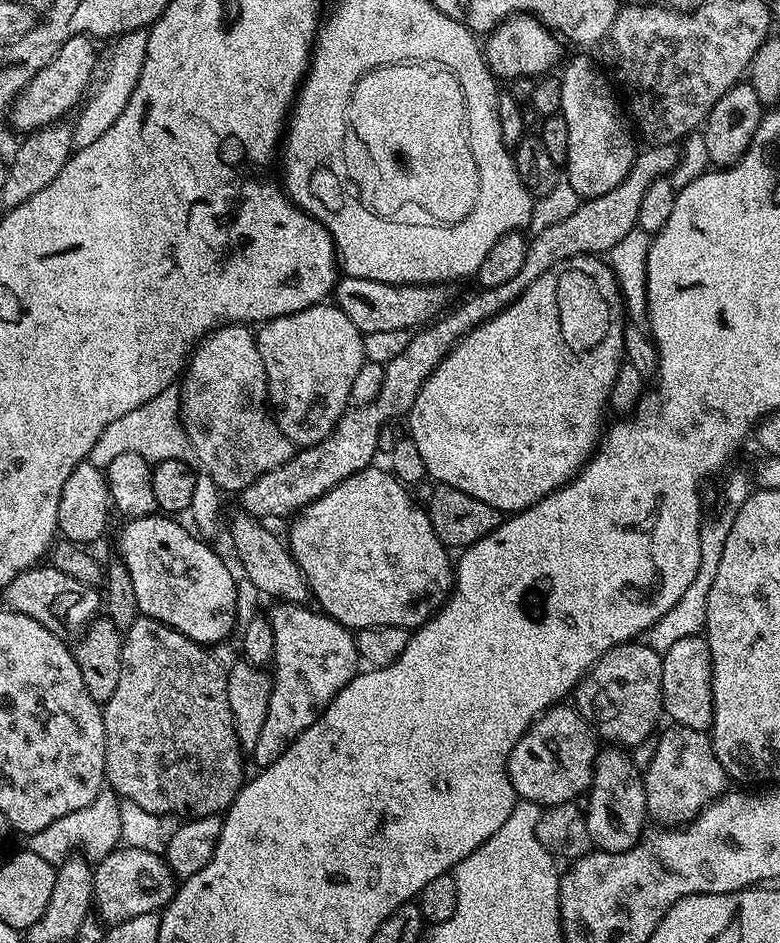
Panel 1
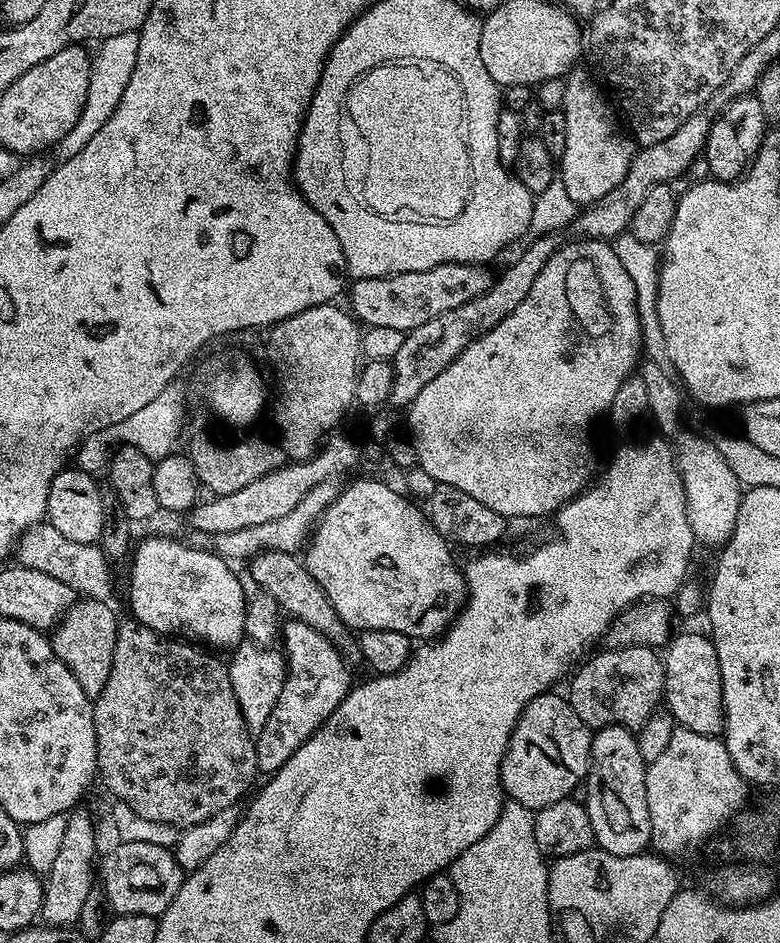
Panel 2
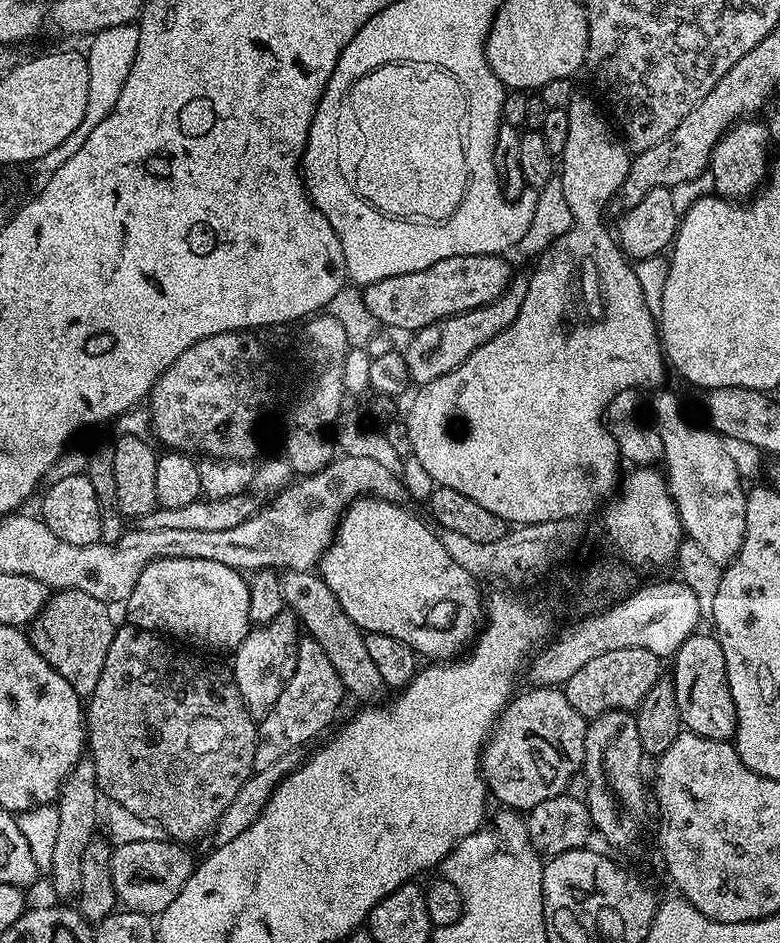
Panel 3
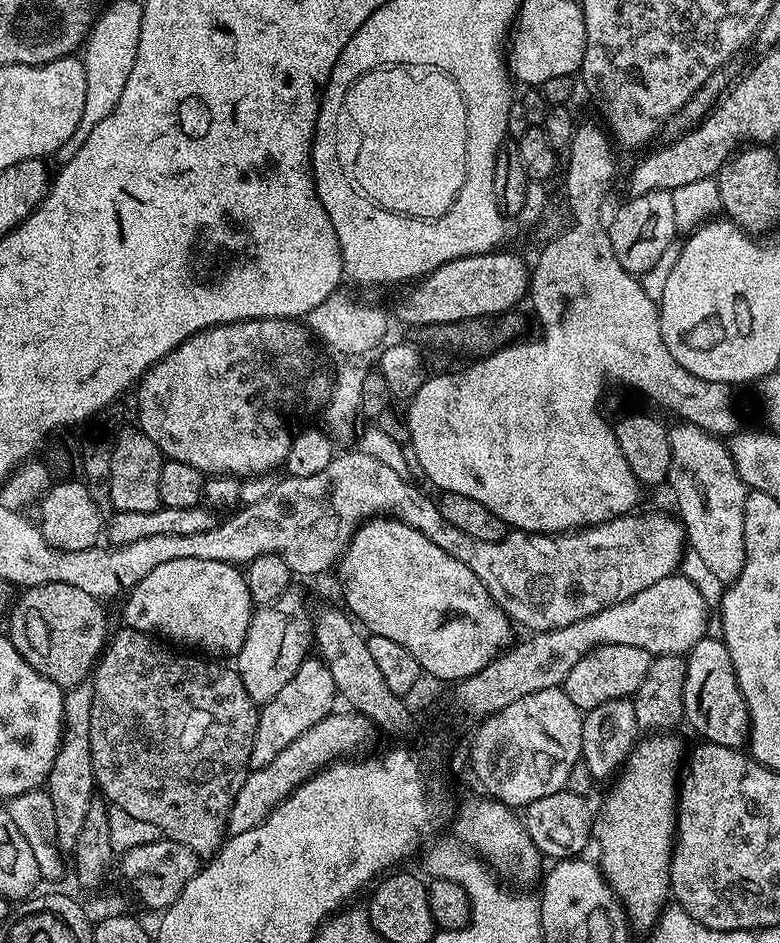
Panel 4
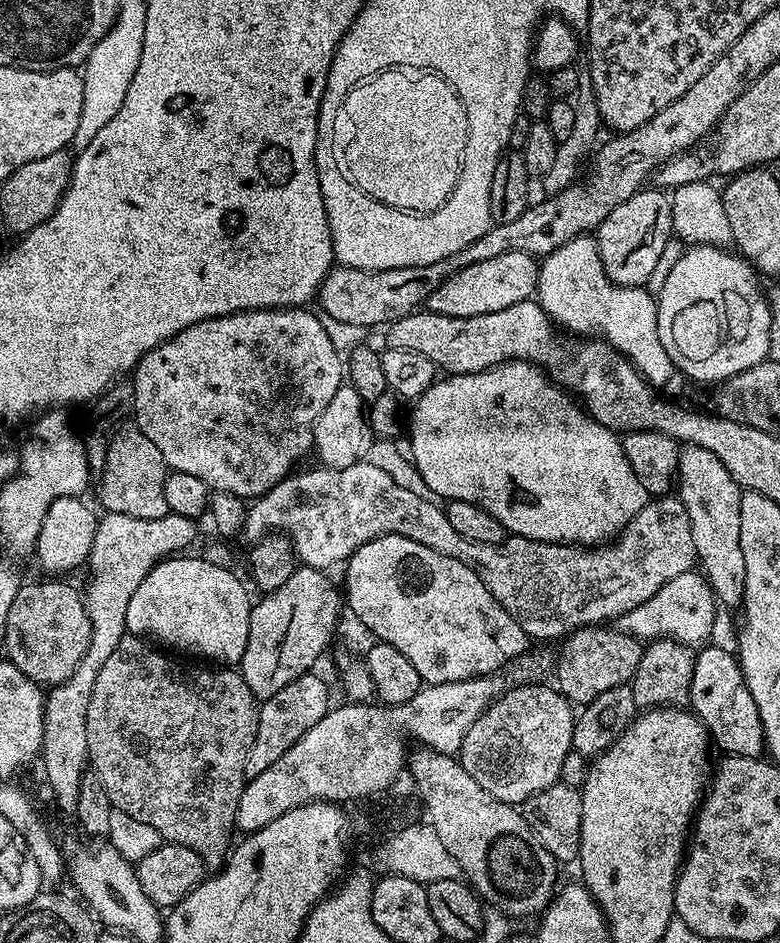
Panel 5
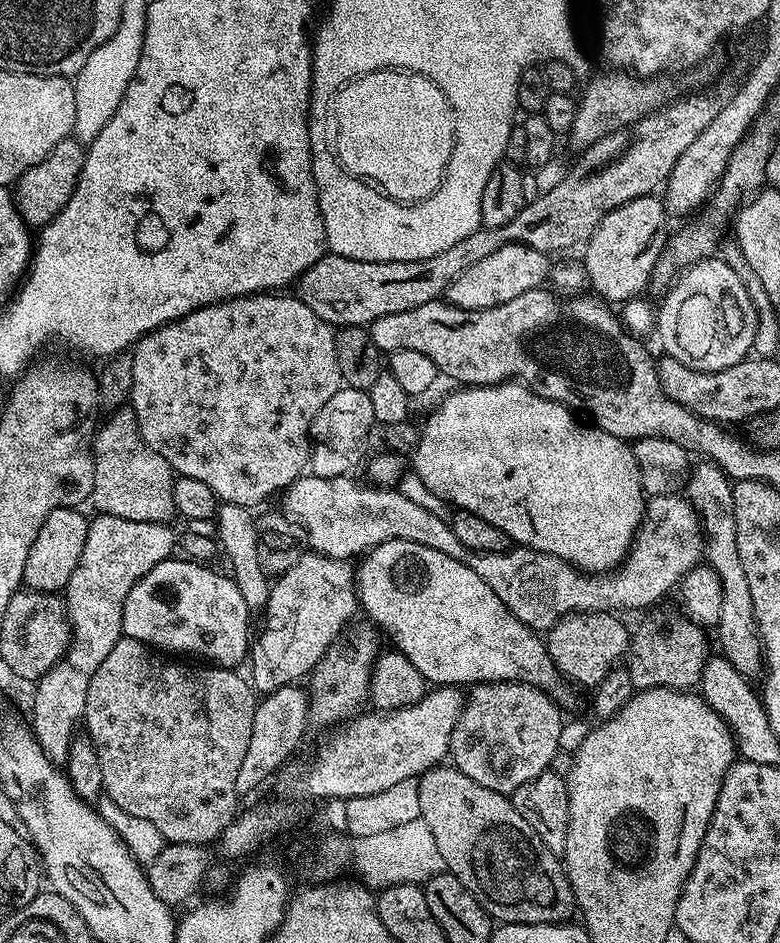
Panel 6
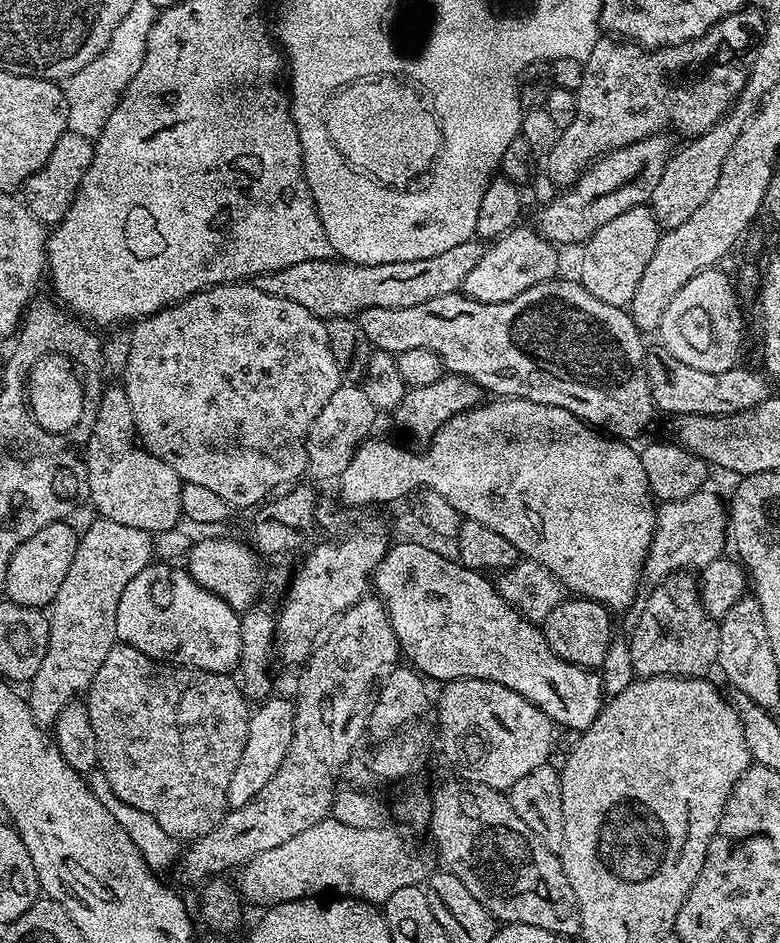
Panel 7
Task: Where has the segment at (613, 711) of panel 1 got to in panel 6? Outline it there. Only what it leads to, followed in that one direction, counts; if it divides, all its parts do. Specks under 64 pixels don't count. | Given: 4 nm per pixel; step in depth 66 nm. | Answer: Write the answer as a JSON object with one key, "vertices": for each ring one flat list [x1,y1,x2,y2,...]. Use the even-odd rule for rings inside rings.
{"vertices":[[569,612,546,633,548,653,560,675,573,685,595,689,628,655,630,628,612,612]]}

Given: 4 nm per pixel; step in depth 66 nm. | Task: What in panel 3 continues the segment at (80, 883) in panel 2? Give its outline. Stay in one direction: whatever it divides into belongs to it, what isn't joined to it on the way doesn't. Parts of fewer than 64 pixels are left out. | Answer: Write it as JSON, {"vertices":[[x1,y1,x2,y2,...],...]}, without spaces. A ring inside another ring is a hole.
{"vertices":[[81,759,74,770,60,787,60,795,54,801,58,810,58,834,54,841,54,858,52,859,52,888,60,896,75,897,82,882,82,854,92,839,97,837,98,813,102,808,102,793,96,787,96,775,91,759]]}

